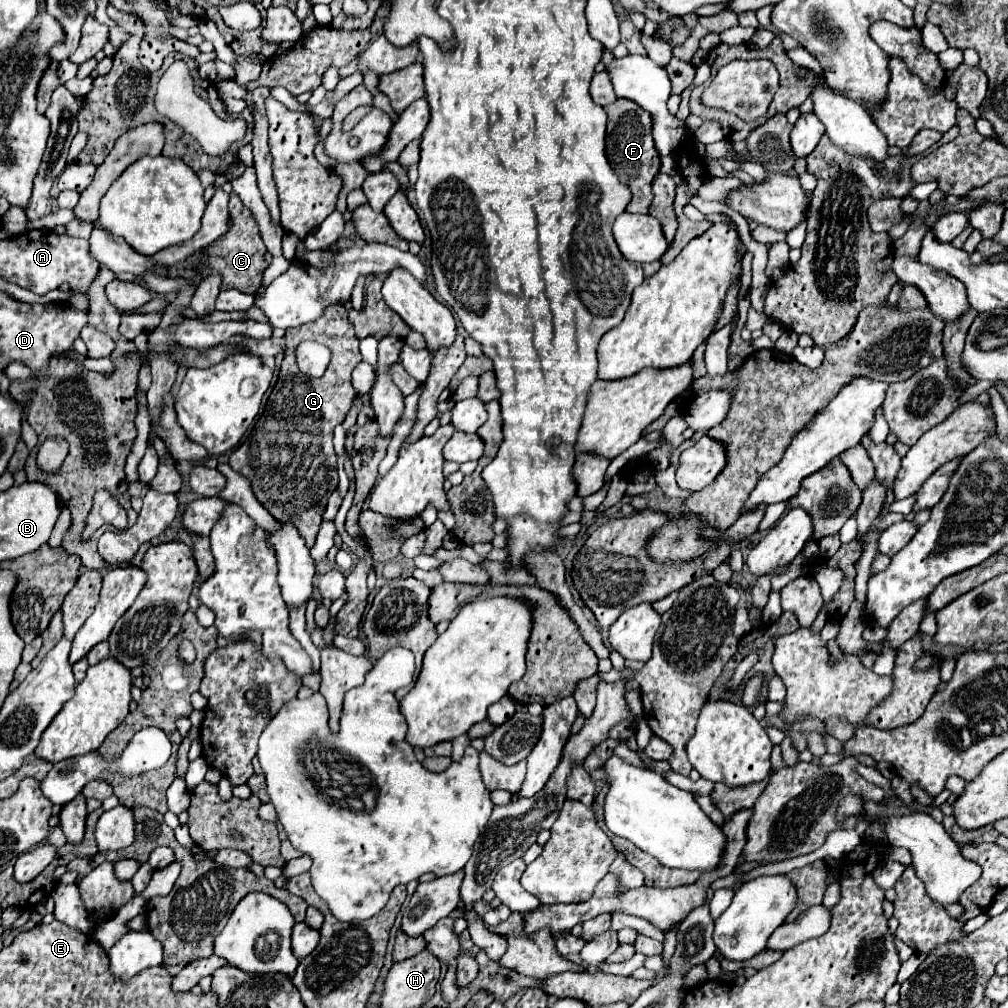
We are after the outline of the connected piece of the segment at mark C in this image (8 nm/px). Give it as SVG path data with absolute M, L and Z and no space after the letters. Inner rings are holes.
M234 192L230 194L230 230L222 238L218 238L210 246L206 246L202 250L202 254L206 254L210 274L222 274L222 282L228 282L228 288L236 288L246 294L256 294L260 290L262 272L268 266L264 262L266 246L260 238L260 232L258 232L254 218L242 206L240 198Z

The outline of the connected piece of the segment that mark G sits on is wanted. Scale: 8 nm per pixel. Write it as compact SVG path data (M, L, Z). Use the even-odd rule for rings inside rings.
M330 306L320 320L302 324L298 328L286 328L286 354L278 374L278 382L272 388L266 410L254 424L250 436L246 436L236 450L232 450L228 464L232 470L246 476L252 484L256 500L280 522L292 522L302 532L306 546L314 544L322 514L326 510L330 494L338 486L338 456L334 452L334 428L344 422L350 412L350 402L358 396L350 374L362 362L358 350L358 338L348 322L344 306ZM302 340L322 342L330 348L332 358L322 378L306 376L298 370L294 350ZM290 422L320 422L318 432L292 428Z

